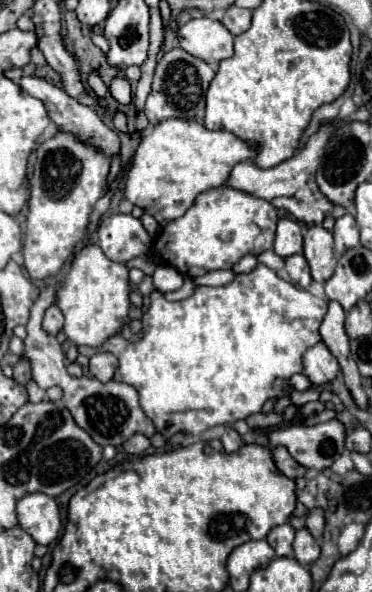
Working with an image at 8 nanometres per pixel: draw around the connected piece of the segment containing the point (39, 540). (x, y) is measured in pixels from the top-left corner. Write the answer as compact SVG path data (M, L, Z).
M26 494L16 502L18 526L28 532L36 544L50 544L60 532L60 510L56 501L46 494Z

